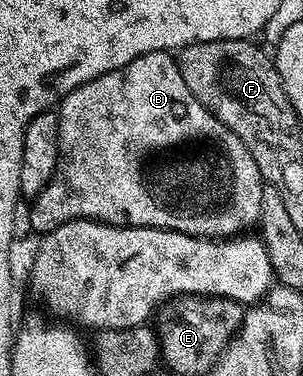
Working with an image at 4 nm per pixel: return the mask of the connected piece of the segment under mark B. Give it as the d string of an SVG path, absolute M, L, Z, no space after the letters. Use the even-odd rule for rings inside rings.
M171 52L147 53L138 55L126 67L118 67L114 71L106 71L106 75L98 75L98 79L90 79L90 83L82 83L74 91L64 96L58 106L60 119L60 154L54 175L50 183L46 183L44 190L37 197L31 198L32 210L28 213L28 225L43 235L62 227L67 221L101 221L107 225L133 225L134 227L154 227L155 229L169 229L185 233L191 237L211 237L223 239L244 235L248 229L257 224L262 207L262 191L265 187L264 176L258 171L258 163L250 155L250 151L222 122L216 118L205 105L194 99L194 91L186 87L186 79L182 79L180 62Z

